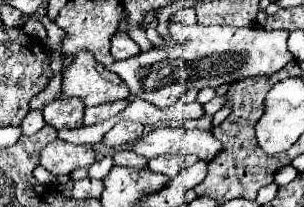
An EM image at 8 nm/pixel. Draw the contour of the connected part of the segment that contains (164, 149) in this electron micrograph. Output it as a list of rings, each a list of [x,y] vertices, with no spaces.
[[[158,127],[148,131],[136,145],[134,153],[148,159],[178,153],[178,155],[196,155],[198,159],[210,163],[220,153],[222,143],[210,131],[188,131],[184,127]]]

